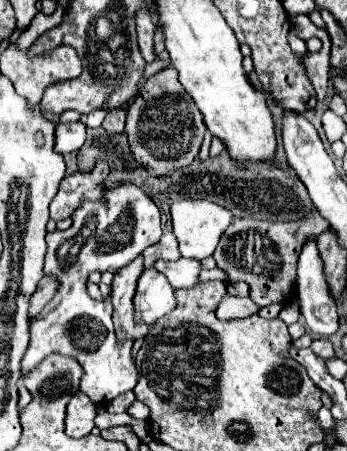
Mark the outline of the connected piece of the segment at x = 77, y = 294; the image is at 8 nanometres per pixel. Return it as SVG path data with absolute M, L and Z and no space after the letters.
M120 181L118 187L104 189L100 201L82 201L80 209L74 213L74 225L70 229L48 233L44 273L58 277L60 289L46 309L30 323L30 345L22 359L22 373L34 369L50 353L60 353L80 361L84 367L80 391L96 405L108 405L114 397L132 391L138 381L132 361L134 341L118 341L112 325L112 303L108 299L92 299L86 291L86 281L90 271L106 271L110 267L120 269L128 265L148 245L154 245L160 235L158 207L132 181Z

